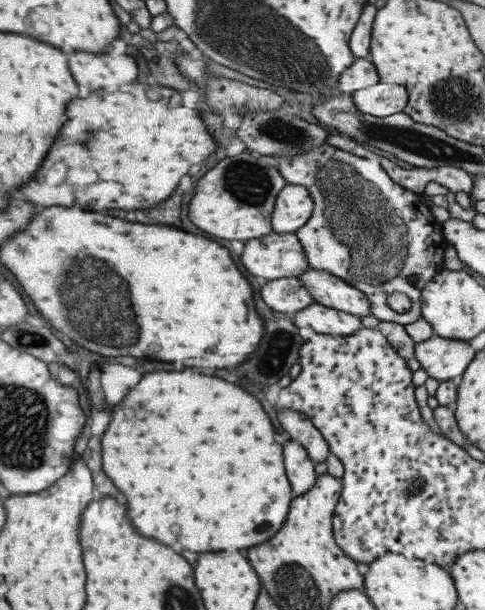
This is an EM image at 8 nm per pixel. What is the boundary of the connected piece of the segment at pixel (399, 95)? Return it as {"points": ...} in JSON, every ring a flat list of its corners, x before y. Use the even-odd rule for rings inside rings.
{"points":[[378,82,350,96,360,112,380,118,400,112,407,103,405,88,396,83]]}

